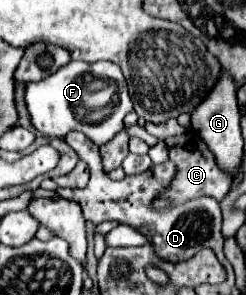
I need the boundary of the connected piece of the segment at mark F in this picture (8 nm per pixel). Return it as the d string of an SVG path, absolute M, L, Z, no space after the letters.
M72 60L50 78L30 82L26 86L26 104L40 134L64 138L70 130L80 130L98 146L110 142L124 128L124 116L132 112L126 80L112 62Z

